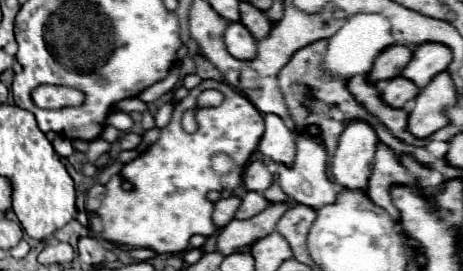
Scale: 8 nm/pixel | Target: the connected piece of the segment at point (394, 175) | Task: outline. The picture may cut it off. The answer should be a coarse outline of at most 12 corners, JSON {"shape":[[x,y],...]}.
{"shape":[[378,143],[368,197],[400,223],[392,183],[412,183],[392,149]]}

